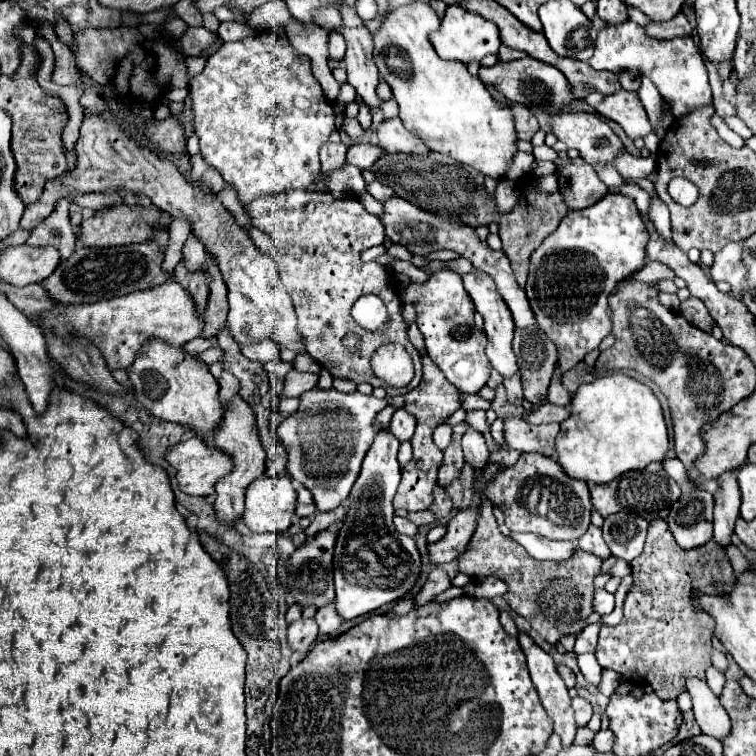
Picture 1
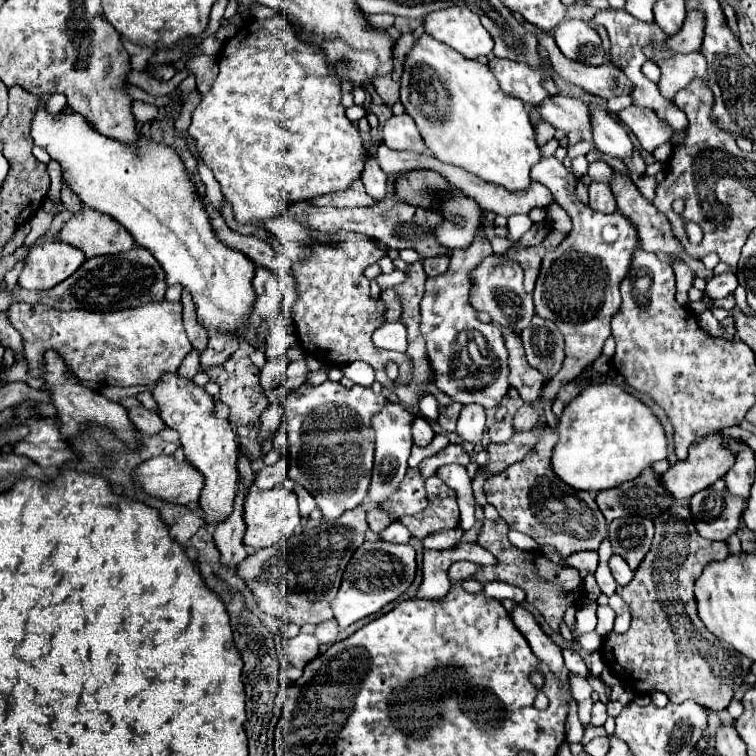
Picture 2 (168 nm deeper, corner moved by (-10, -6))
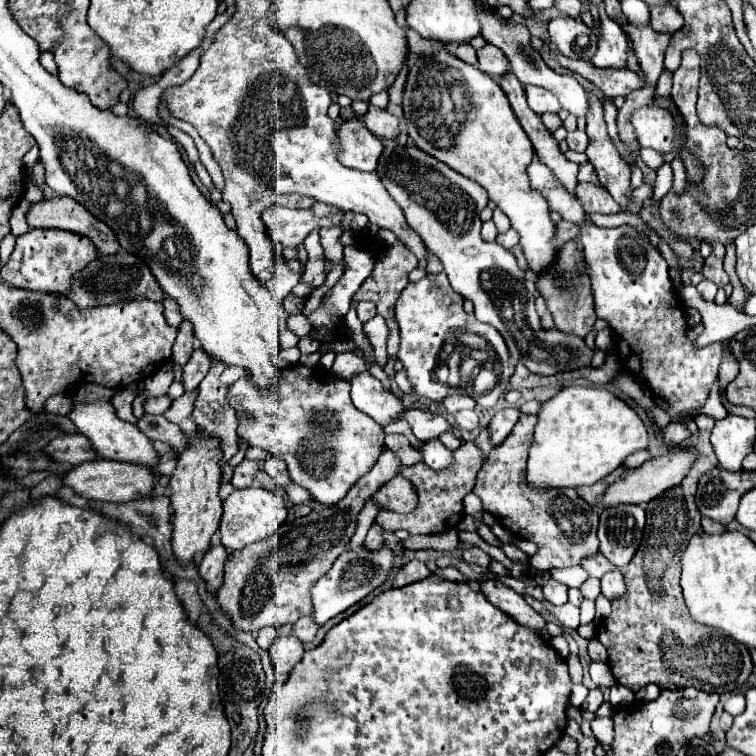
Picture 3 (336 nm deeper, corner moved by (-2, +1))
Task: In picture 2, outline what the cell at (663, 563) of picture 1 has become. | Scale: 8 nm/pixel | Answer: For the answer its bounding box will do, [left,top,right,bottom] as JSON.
[603,501,751,709]

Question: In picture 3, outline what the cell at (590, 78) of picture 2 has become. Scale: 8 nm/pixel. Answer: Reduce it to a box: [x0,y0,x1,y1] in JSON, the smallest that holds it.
[555,52,643,98]

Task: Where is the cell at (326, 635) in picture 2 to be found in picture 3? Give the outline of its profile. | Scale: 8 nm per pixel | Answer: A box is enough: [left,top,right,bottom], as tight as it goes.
[293,616,319,644]

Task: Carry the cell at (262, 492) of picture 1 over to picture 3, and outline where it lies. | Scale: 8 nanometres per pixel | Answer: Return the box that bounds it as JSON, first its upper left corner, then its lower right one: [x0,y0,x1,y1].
[219,486,287,552]

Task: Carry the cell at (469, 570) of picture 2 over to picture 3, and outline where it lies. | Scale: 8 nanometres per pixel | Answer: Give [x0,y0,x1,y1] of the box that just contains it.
[463,548,493,568]

